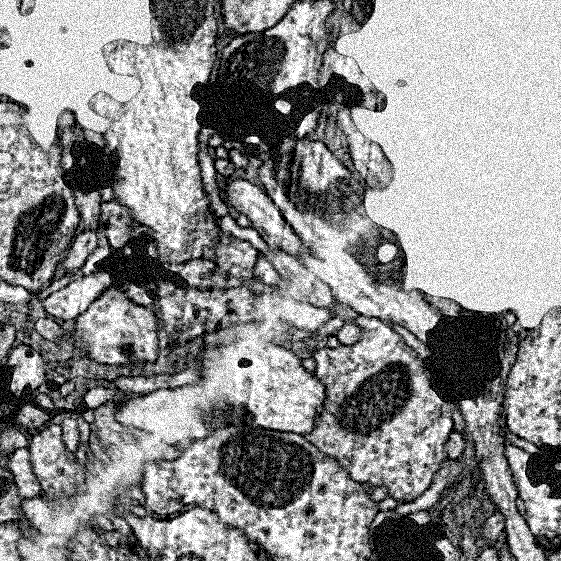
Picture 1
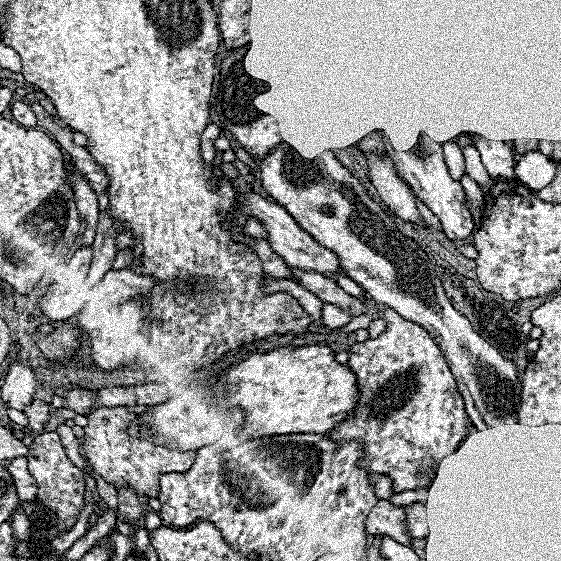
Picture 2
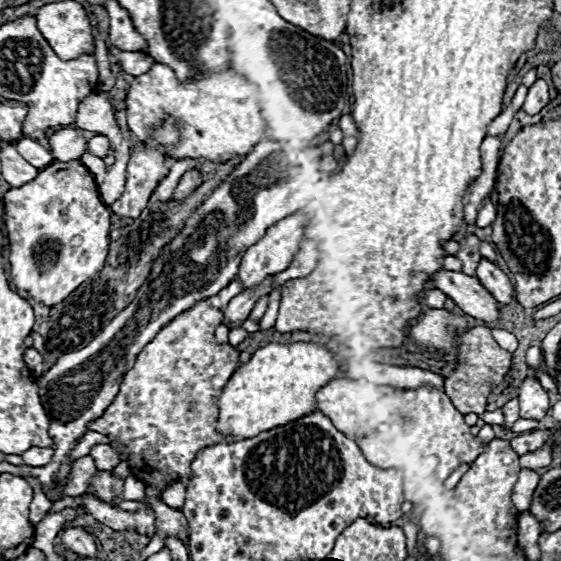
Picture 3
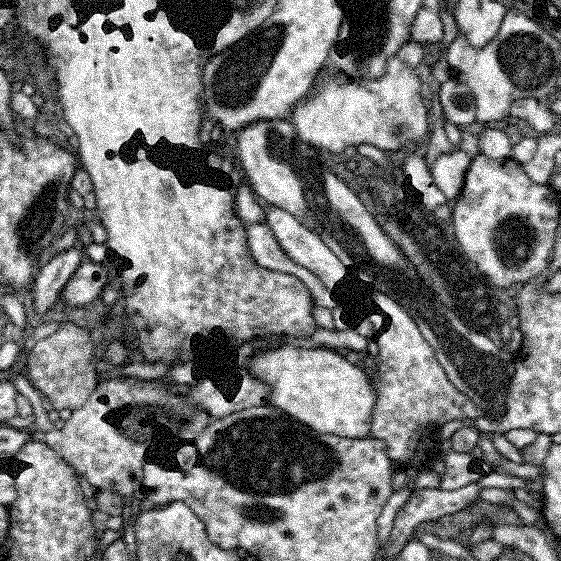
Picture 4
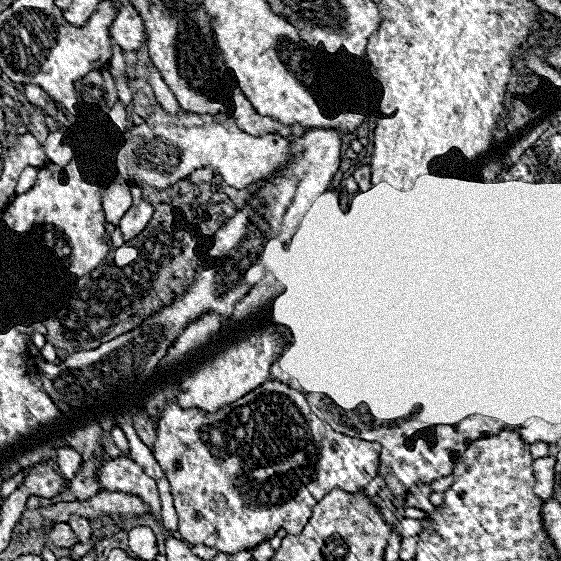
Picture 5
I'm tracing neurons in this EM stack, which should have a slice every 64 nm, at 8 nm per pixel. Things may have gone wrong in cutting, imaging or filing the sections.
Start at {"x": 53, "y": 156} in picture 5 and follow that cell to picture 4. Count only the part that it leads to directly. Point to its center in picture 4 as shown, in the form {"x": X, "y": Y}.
{"x": 495, "y": 143}

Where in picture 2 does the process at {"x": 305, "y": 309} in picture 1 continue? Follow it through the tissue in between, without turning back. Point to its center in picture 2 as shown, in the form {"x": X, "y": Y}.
{"x": 334, "y": 319}

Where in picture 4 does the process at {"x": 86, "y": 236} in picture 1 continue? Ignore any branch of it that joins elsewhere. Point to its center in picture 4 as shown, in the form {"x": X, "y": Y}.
{"x": 53, "y": 277}

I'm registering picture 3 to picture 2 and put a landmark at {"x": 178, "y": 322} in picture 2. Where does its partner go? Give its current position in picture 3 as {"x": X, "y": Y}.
{"x": 373, "y": 298}

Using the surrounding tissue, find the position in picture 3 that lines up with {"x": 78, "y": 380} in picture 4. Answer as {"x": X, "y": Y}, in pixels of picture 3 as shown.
{"x": 461, "y": 379}

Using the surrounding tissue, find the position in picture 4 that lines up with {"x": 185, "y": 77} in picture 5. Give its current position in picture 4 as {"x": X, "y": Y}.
{"x": 377, "y": 52}

